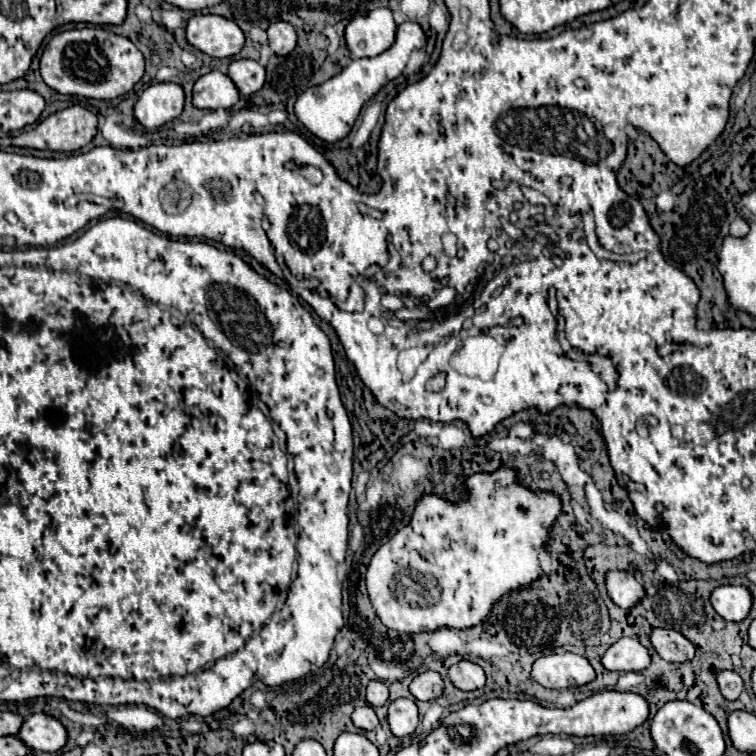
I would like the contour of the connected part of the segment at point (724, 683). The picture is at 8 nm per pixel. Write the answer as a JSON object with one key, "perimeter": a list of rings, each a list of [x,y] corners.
{"perimeter":[[[722,671],[722,673],[718,673],[718,685],[720,685],[722,695],[726,699],[730,699],[730,701],[736,701],[740,697],[740,693],[744,691],[744,681],[734,671]]]}

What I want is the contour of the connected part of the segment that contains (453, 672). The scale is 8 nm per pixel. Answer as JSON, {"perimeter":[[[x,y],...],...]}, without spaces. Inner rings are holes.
{"perimeter":[[[460,661],[460,663],[452,665],[448,669],[448,677],[462,691],[474,691],[474,689],[482,689],[486,685],[484,669],[470,661]]]}

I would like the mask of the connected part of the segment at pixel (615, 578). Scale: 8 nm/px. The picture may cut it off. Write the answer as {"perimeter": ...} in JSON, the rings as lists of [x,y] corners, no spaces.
{"perimeter":[[[610,571],[606,575],[606,587],[610,599],[624,609],[636,607],[636,603],[644,599],[644,591],[646,591],[644,583],[628,571]]]}

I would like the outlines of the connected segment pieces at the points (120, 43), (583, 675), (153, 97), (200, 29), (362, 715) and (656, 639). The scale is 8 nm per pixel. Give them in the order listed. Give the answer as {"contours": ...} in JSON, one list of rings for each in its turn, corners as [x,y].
{"contours":[[[[100,27],[72,29],[56,33],[40,57],[40,73],[46,85],[62,95],[78,95],[88,99],[116,99],[132,91],[144,75],[144,55],[136,45],[116,33]]],[[[560,653],[540,657],[532,665],[532,677],[546,689],[568,689],[594,681],[596,671],[582,655]]],[[[156,83],[150,85],[134,105],[134,115],[140,125],[156,129],[176,119],[184,109],[184,89],[178,83]]],[[[194,15],[186,25],[186,39],[192,47],[210,57],[232,57],[244,47],[242,29],[220,15]]],[[[360,707],[360,709],[356,709],[352,713],[352,721],[362,731],[374,731],[380,725],[380,721],[378,721],[378,717],[376,717],[376,713],[374,713],[372,707]]],[[[654,629],[650,641],[652,647],[662,655],[662,659],[670,663],[686,663],[696,655],[692,641],[688,641],[680,631],[674,629]]]]}

